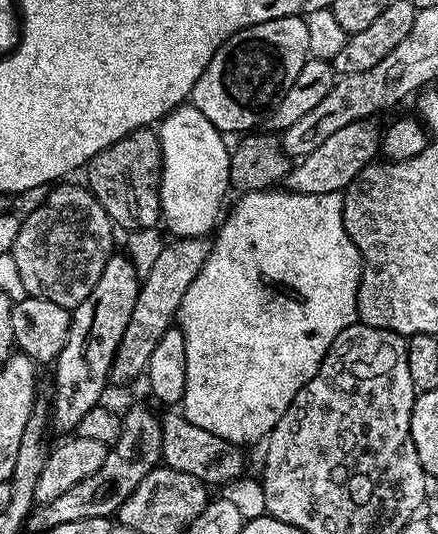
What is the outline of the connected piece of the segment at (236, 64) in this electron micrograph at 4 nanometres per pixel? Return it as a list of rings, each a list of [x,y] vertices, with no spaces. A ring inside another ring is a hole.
[[[303,16],[274,18],[236,32],[233,37],[221,44],[221,48],[217,48],[213,60],[209,60],[205,72],[201,72],[197,84],[191,90],[190,105],[200,110],[209,119],[209,124],[223,131],[224,135],[232,136],[231,134],[235,133],[238,135],[240,132],[254,131],[258,127],[255,125],[258,122],[260,125],[261,122],[259,106],[265,105],[267,101],[270,103],[284,87],[294,84],[297,72],[301,72],[301,68],[308,60],[309,31],[305,28],[306,23],[307,19]]]

